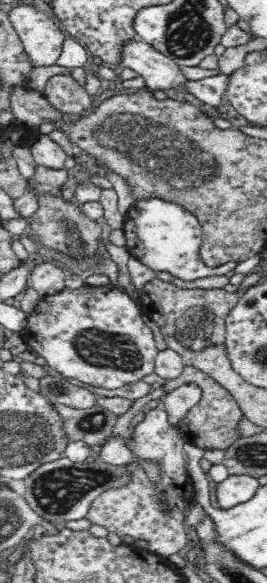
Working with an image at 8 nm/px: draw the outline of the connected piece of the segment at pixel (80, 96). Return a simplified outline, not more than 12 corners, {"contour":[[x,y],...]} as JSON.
{"contour":[[70,75],[49,78],[41,94],[57,111],[86,115],[93,96]]}

